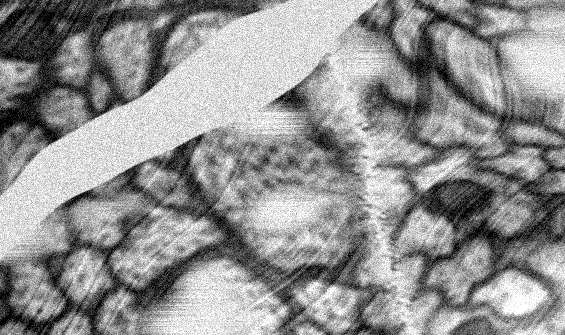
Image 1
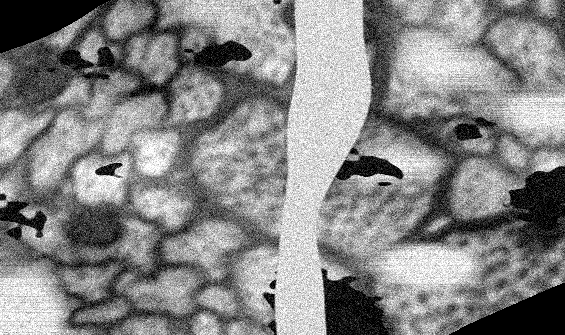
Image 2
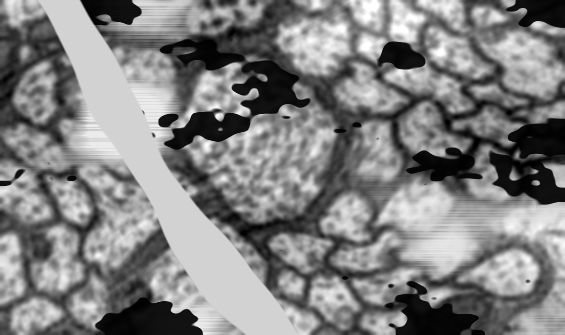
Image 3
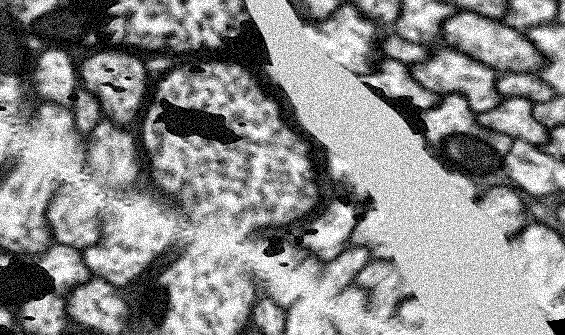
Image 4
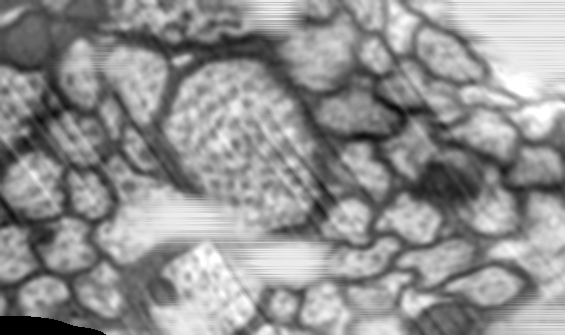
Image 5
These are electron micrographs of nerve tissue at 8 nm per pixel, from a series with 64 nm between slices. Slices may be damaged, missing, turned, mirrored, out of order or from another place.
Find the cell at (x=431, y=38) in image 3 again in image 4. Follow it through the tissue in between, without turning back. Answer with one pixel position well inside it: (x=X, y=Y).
(x=497, y=45)

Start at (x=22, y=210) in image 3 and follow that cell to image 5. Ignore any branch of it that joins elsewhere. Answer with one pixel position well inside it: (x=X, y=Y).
(x=33, y=185)

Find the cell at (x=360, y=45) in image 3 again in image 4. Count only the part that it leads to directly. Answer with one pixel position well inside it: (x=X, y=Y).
(x=397, y=49)

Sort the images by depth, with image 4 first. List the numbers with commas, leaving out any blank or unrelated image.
4, 1, 2, 5, 3

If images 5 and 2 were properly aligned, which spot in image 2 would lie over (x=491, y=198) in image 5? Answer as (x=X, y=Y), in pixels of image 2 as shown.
(x=56, y=240)

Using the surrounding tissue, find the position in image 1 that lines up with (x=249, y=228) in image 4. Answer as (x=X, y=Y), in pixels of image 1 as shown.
(x=302, y=265)

